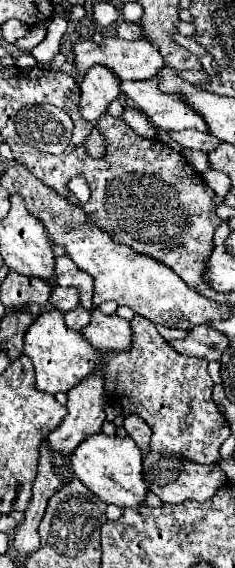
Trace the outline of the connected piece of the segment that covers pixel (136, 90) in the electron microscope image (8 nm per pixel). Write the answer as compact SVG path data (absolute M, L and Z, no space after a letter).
M155 78L143 82L121 82L119 88L131 100L131 104L139 108L149 118L149 122L159 130L195 128L201 132L209 132L205 120L201 120L197 112L193 112L175 96L163 94L157 88Z

